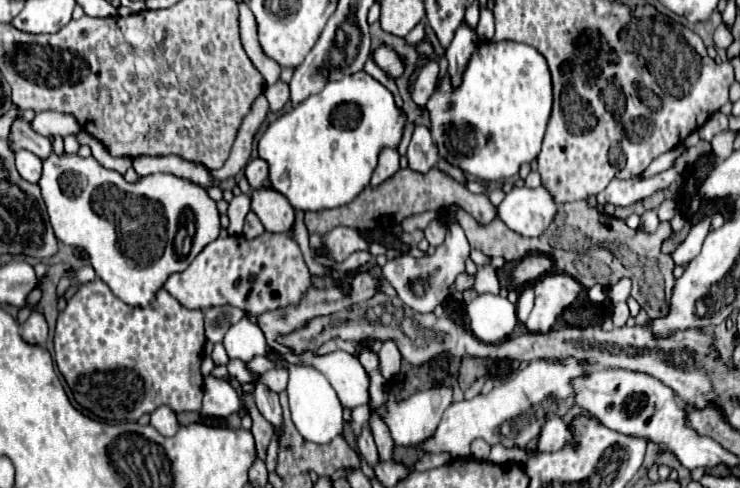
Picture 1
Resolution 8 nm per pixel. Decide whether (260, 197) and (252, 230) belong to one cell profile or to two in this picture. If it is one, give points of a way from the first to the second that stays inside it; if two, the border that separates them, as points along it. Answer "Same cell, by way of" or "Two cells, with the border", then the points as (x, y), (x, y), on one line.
Two cells, with the border (251, 211), (253, 211), (259, 217), (259, 220), (263, 223), (263, 226), (265, 227), (266, 231)

